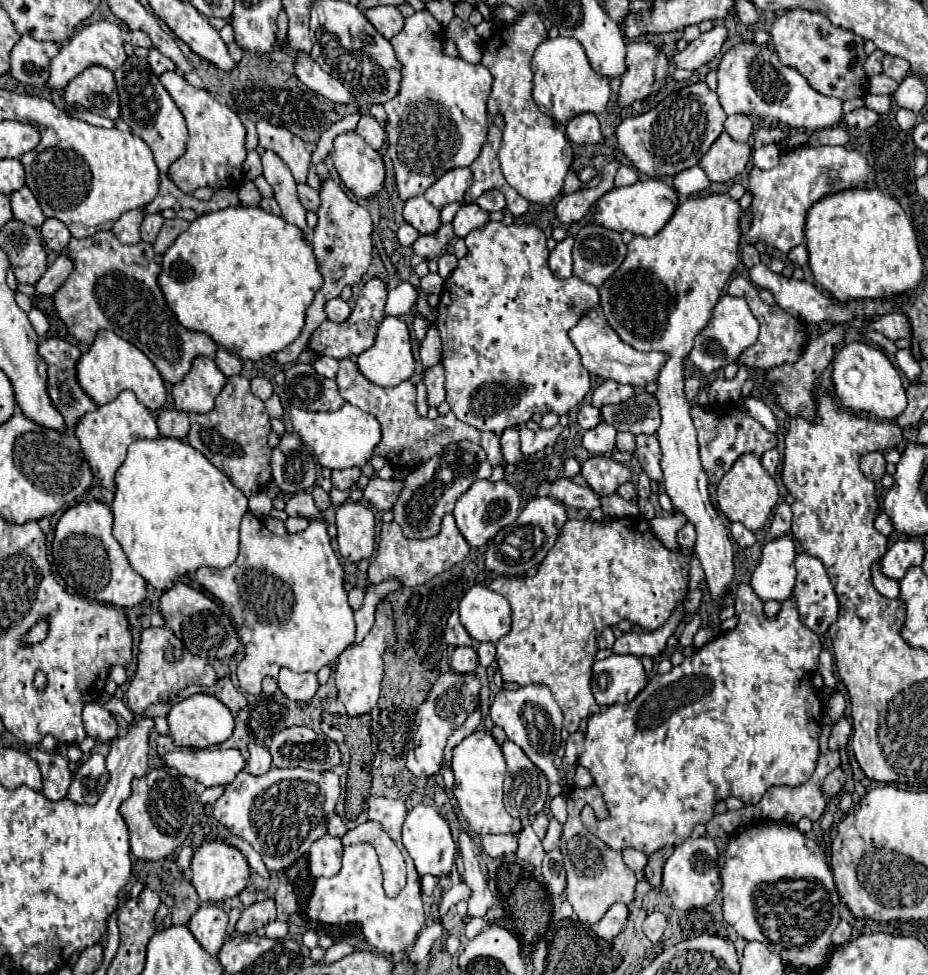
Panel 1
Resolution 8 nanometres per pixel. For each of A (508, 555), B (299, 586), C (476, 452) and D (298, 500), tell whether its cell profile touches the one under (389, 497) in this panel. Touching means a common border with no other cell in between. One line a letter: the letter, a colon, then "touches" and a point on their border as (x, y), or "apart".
A: apart
B: apart
C: touches (400, 493)
D: apart

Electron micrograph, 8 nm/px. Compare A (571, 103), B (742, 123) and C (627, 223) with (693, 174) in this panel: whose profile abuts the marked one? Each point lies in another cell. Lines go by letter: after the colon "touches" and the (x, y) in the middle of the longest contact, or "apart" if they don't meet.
A: apart
B: apart
C: touches (674, 189)

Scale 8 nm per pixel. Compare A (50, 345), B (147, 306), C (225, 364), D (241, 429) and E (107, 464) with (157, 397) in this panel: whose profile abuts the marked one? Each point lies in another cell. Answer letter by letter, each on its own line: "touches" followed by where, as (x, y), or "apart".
A: touches (80, 385)
B: touches (132, 344)
C: apart
D: apart
E: touches (134, 394)

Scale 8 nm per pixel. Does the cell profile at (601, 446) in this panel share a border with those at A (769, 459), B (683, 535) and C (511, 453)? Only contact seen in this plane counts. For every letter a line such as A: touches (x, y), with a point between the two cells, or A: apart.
A: apart
B: apart
C: apart

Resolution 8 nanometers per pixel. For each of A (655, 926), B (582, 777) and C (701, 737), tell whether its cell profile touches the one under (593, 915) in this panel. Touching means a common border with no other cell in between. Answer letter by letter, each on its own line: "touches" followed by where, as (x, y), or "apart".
A: apart
B: touches (583, 788)
C: touches (603, 799)

